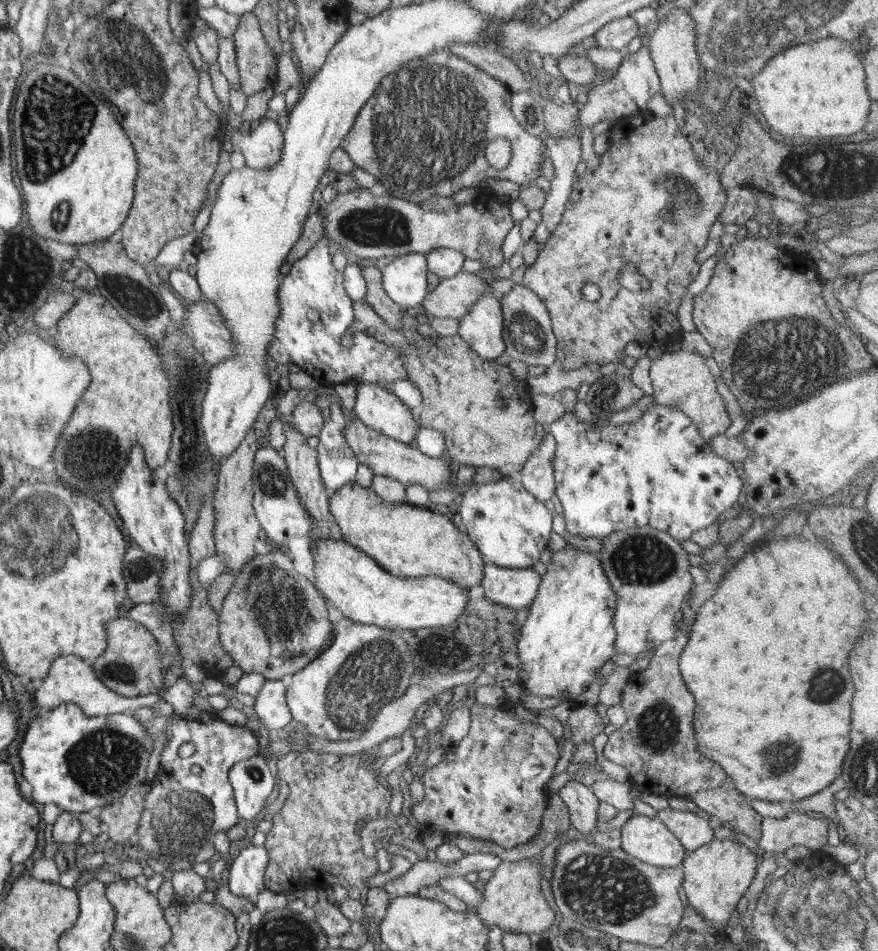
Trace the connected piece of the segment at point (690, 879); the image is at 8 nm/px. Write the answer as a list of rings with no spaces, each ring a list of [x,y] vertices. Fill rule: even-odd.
[[[716,838],[707,845],[690,851],[682,862],[682,887],[690,904],[703,918],[714,923],[728,924],[730,914],[754,880],[757,861],[760,861],[761,855],[752,853],[744,843]]]

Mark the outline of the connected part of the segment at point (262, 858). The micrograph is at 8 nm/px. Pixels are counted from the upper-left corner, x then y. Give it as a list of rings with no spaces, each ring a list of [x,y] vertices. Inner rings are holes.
[[[244,845],[230,866],[229,889],[237,897],[256,898],[265,888],[269,854],[264,845]]]

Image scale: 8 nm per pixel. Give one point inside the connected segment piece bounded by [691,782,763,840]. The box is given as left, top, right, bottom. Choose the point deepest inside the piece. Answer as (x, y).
(727, 804)

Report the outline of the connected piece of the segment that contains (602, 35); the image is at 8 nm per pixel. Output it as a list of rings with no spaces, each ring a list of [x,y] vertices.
[[[630,16],[607,22],[594,34],[594,38],[600,47],[609,48],[613,51],[625,51],[629,42],[642,33],[644,31]]]

